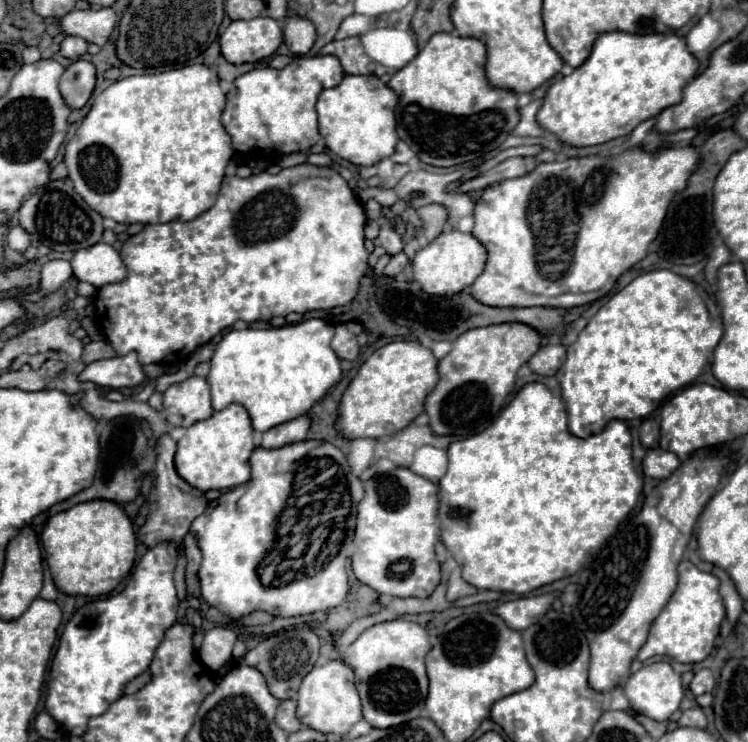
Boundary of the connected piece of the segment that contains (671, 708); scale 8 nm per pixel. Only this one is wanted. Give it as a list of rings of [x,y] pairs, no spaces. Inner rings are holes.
[[[662,660],[630,674],[624,682],[624,694],[634,712],[646,714],[652,720],[668,720],[680,706],[684,686],[670,662]]]

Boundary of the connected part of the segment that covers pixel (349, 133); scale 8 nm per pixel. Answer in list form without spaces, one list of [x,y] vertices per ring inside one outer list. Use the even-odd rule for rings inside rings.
[[[346,74],[338,86],[322,90],[316,100],[318,128],[326,140],[326,146],[340,158],[358,166],[372,166],[382,158],[388,158],[398,142],[394,120],[396,102],[396,92],[378,76]]]

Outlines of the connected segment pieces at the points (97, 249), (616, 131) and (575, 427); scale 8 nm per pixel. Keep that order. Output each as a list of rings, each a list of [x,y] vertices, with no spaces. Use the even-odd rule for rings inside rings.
[[[98,242],[86,250],[78,250],[72,258],[72,272],[78,280],[88,282],[94,288],[116,284],[126,278],[126,266],[120,254],[104,242]]]
[[[604,32],[596,38],[590,56],[570,76],[556,80],[538,110],[538,122],[542,128],[554,132],[562,142],[572,146],[604,144],[612,138],[628,136],[640,122],[658,116],[664,108],[682,100],[682,90],[698,70],[696,56],[688,50],[686,40],[674,32],[662,34],[628,34],[628,32]]]
[[[652,270],[646,274],[640,274],[638,278],[634,278],[626,288],[622,288],[620,292],[616,292],[588,322],[588,326],[578,334],[578,340],[568,348],[568,358],[562,364],[562,368],[556,372],[556,379],[561,387],[561,397],[566,404],[566,414],[568,414],[568,430],[578,436],[578,438],[588,438],[592,434],[598,434],[610,420],[634,420],[634,418],[644,418],[648,414],[652,414],[658,406],[666,403],[666,398],[680,389],[692,384],[702,373],[704,364],[708,362],[712,350],[716,348],[716,344],[720,342],[724,332],[722,326],[722,316],[718,306],[714,304],[714,300],[702,290],[698,288],[692,280],[678,276],[670,270]]]

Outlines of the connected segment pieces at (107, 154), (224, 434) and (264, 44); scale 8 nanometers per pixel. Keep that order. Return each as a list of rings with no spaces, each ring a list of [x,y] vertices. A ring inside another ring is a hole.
[[[186,64],[181,67],[166,69],[161,73],[122,78],[122,80],[110,84],[94,100],[90,112],[82,120],[82,124],[76,130],[74,138],[66,144],[64,164],[68,166],[68,178],[74,182],[74,190],[88,202],[88,206],[92,206],[92,210],[96,210],[104,218],[112,218],[112,220],[124,222],[124,224],[136,224],[136,222],[156,224],[156,222],[172,222],[172,220],[192,220],[192,218],[200,216],[202,212],[206,212],[212,206],[212,202],[216,202],[216,196],[218,196],[218,190],[220,190],[220,182],[224,178],[224,168],[234,156],[228,132],[224,130],[224,126],[220,122],[222,110],[224,110],[224,92],[222,92],[222,88],[218,84],[218,74],[216,74],[216,70],[212,70],[210,66],[204,66],[204,64]]]
[[[230,404],[228,408],[214,412],[204,422],[196,422],[186,430],[186,434],[178,440],[174,466],[190,486],[202,492],[228,490],[240,486],[250,478],[248,458],[256,448],[252,434],[254,430],[244,406]]]
[[[274,18],[234,20],[220,36],[222,56],[228,62],[258,62],[276,52],[282,42],[280,24]]]

